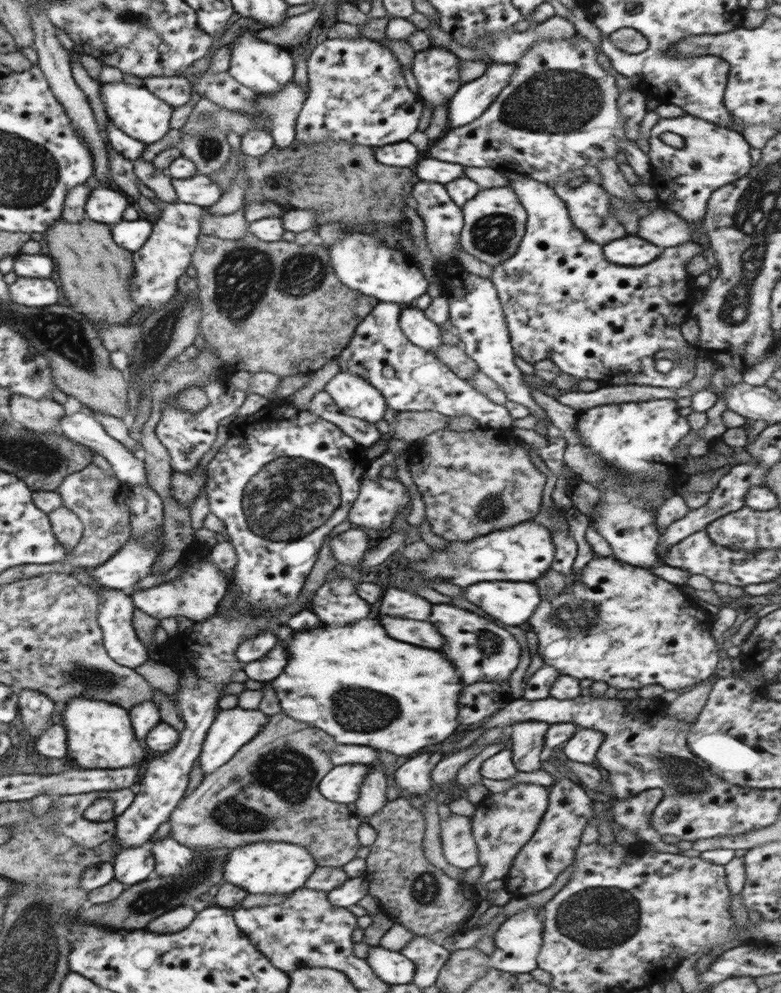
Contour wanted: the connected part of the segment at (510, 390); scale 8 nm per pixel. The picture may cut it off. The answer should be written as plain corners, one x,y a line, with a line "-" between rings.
464,270
464,282
458,292
468,294
451,293
450,297
445,299
448,300
449,319
453,324
453,331
459,337
461,347
470,359
476,362
478,369
503,390
508,401
523,404
531,410
531,415
538,420
537,427
544,432
544,426
548,423
547,413
534,401
531,390
523,379
523,373
514,364
515,352
511,345
505,312
502,310
494,283
488,278
468,274

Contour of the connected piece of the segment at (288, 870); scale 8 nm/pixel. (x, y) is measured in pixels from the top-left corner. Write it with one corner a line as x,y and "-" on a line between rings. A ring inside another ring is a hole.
262,842
232,849
224,866
224,878
250,894
288,894
302,888
316,867
310,852
298,844

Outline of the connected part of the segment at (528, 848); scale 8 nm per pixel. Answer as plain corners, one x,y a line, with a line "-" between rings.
543,748
541,754
541,769
552,774
554,785
549,788
549,803
546,812
542,815
537,831
530,837
530,841
521,848
520,853
514,858
511,864
512,870
504,877
504,890
508,891
512,898
521,898
530,896
546,890
549,886
555,883
558,875
565,870
566,867
573,865
576,850
580,847
582,832
588,824
589,820
595,820
593,811
600,808
601,805
595,803
586,794
581,784
575,784
572,780
564,778
556,768
550,764
552,756
552,748

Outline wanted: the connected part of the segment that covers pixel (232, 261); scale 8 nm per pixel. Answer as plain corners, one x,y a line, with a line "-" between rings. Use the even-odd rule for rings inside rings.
251,233
246,234
242,240
226,240
218,237
208,237
207,235
198,236
198,246
191,258
192,266
198,272
198,286
196,292
200,299
200,307
202,307
202,318
199,324
199,332
204,335
205,342
208,343
217,353
222,364
230,364
236,366
238,370
246,370
252,373
268,372
278,375
280,378
293,376
296,374
306,374
306,372
316,372
322,368
327,362
333,359
338,360
338,355
346,348
352,336
354,329
361,319
366,318
368,314
376,307
379,301
369,295
357,292
342,284
335,276
330,258
326,247
320,246
317,240
300,246
296,242
286,242
280,240
277,242
264,242
259,240

